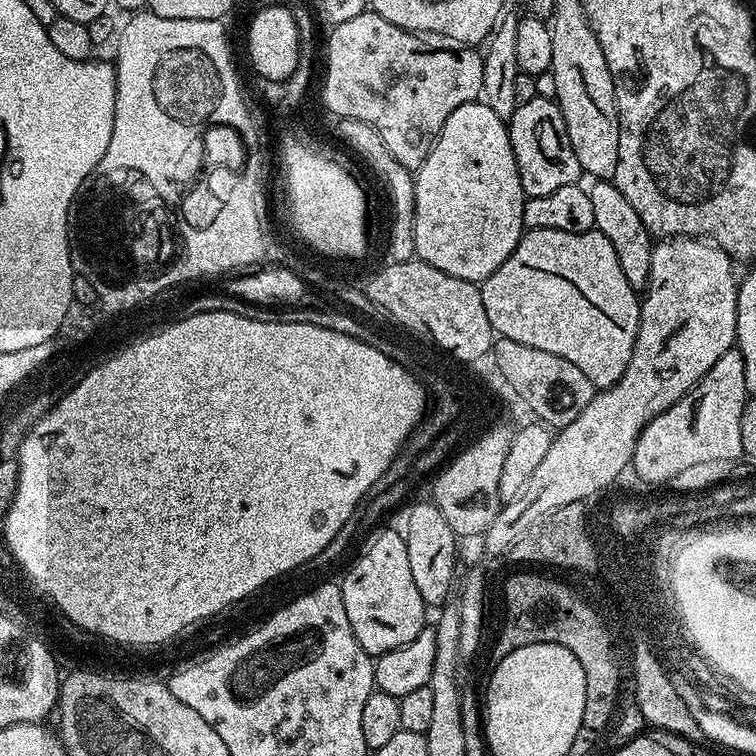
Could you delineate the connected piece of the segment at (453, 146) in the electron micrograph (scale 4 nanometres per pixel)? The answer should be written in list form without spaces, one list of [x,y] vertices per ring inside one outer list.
[[[483,102],[458,106],[458,110],[454,110],[454,114],[450,114],[450,118],[446,118],[446,126],[442,126],[440,137],[436,139],[436,144],[430,150],[427,158],[422,162],[422,166],[415,169],[414,179],[416,182],[414,246],[416,247],[416,256],[419,259],[425,260],[430,266],[434,266],[454,278],[483,282],[487,276],[494,274],[494,270],[498,270],[498,266],[502,266],[502,262],[506,262],[506,258],[510,258],[510,254],[514,254],[520,237],[526,231],[524,226],[524,202],[526,197],[522,190],[522,182],[518,178],[518,162],[514,158],[514,150],[510,146],[508,125],[490,106]]]

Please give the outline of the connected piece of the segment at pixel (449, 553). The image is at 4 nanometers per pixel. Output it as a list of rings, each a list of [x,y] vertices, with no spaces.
[[[425,502],[416,504],[408,512],[408,532],[404,536],[406,554],[410,558],[410,575],[414,578],[414,586],[418,586],[418,594],[422,594],[425,605],[443,605],[452,592],[452,579],[456,576],[456,543],[458,537],[450,530],[450,522],[442,518],[435,504]]]

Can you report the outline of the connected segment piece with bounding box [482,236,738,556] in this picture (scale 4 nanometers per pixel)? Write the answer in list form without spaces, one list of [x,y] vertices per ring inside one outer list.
[[[674,236],[664,238],[652,249],[650,278],[640,301],[640,325],[634,342],[634,350],[622,378],[614,386],[597,391],[592,401],[570,422],[553,435],[550,450],[542,458],[538,470],[530,474],[523,490],[515,500],[509,500],[500,513],[484,531],[482,543],[492,556],[504,556],[519,539],[528,533],[544,516],[558,510],[568,510],[572,505],[588,502],[591,496],[603,488],[612,488],[622,471],[622,466],[632,463],[634,446],[642,429],[654,417],[670,406],[679,404],[699,384],[709,370],[722,358],[722,354],[733,351],[736,341],[736,297],[738,276],[732,273],[734,261],[718,245],[704,238]]]

